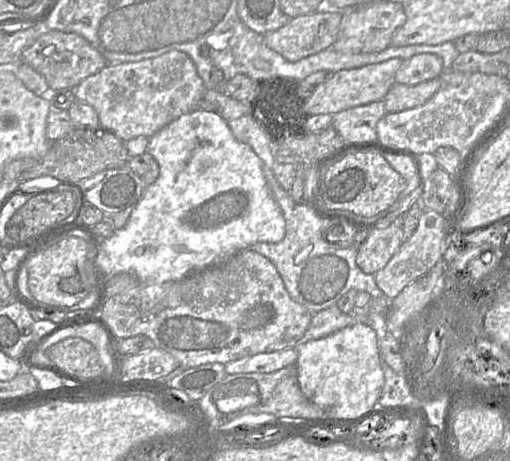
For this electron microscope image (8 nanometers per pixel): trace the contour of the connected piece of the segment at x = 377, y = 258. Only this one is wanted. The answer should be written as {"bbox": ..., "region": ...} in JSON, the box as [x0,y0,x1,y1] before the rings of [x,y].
{"bbox":[356,224,402,275],"region":[[[394,224],[383,229],[370,230],[366,240],[357,249],[356,263],[366,274],[374,275],[383,269],[402,244],[402,230]]]}

